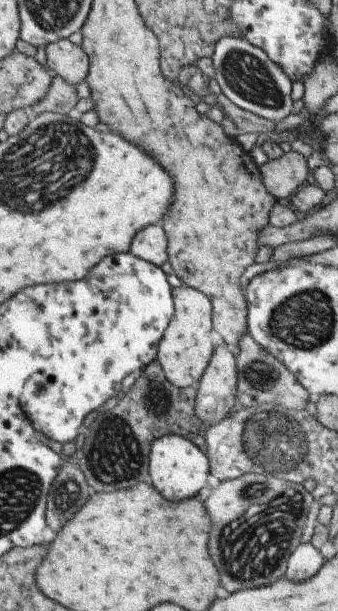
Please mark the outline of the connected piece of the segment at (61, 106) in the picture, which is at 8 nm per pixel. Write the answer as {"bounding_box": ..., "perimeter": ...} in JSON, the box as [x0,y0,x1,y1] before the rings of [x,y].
{"bounding_box":[32,76,80,115],"perimeter":[[[56,76],[48,95],[32,107],[32,111],[38,115],[46,112],[66,115],[66,113],[70,113],[78,105],[80,100],[76,84],[70,83],[62,76]]]}

